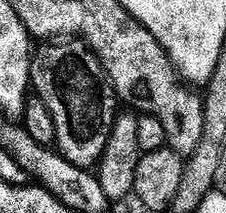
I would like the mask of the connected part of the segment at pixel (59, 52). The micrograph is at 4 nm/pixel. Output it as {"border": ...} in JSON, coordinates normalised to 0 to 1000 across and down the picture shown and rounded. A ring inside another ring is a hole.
{"border":[[[226,188],[212,216],[177,235],[168,221],[137,282],[137,404],[235,545],[257,718],[332,779],[416,784],[465,714],[465,676],[482,676],[500,582],[535,516],[535,465],[509,437],[509,399],[478,376],[420,239],[367,188]]]}

